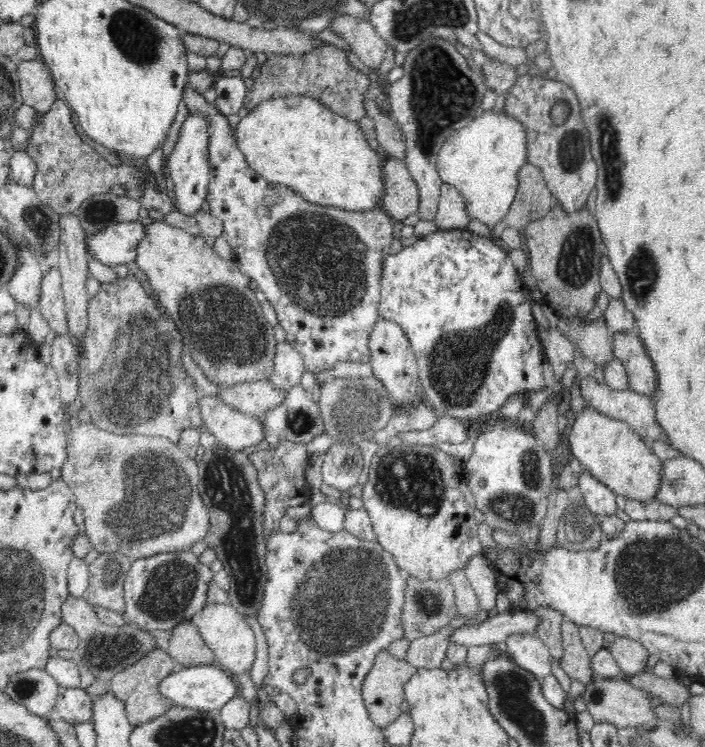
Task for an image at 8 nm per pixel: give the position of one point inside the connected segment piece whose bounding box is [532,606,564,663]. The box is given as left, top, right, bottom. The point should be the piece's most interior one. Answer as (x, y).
(550, 632)

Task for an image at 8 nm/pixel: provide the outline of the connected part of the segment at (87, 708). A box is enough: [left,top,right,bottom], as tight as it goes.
[53,688,94,725]

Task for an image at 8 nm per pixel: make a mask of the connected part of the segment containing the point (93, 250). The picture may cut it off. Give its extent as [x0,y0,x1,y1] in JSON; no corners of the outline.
[86,222,146,266]

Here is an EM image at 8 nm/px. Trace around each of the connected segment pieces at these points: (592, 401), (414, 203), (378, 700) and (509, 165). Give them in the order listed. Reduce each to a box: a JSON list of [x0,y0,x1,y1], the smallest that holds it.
[[578,377,663,440],[379,158,419,222],[362,651,418,729],[436,109,527,228]]

